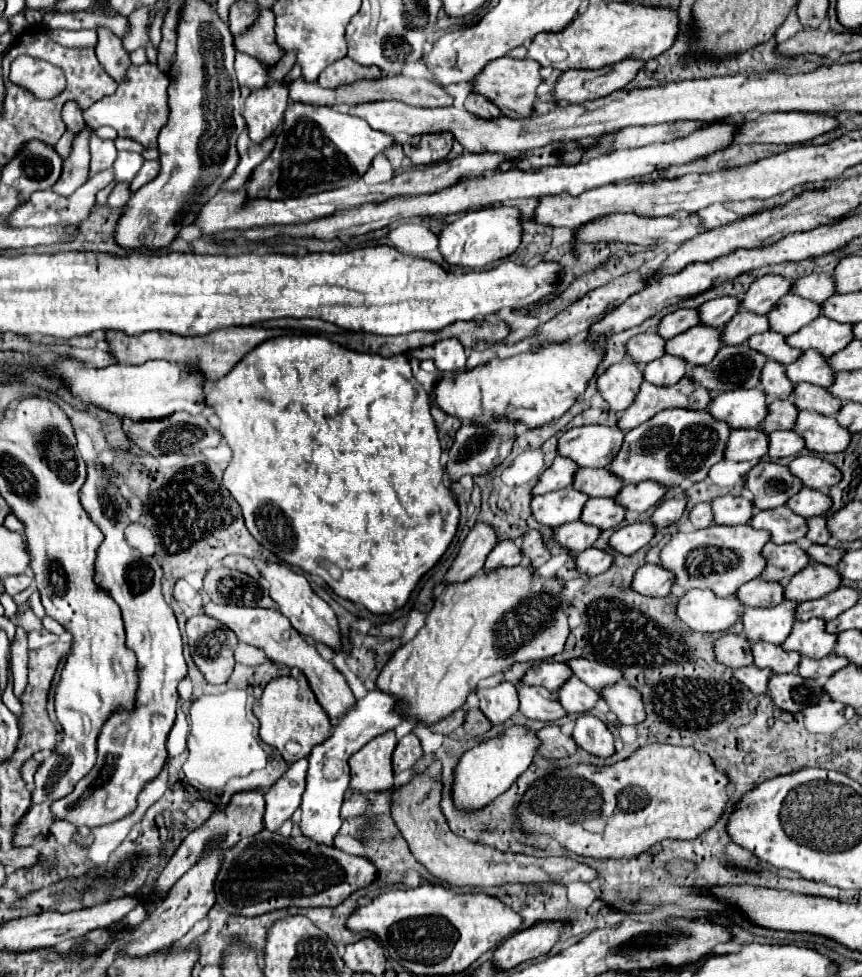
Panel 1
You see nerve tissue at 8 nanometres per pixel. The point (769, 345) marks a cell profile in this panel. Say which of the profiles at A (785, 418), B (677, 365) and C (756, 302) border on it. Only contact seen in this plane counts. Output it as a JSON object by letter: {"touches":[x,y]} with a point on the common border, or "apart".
{"A":"apart","B":"apart","C":"apart"}

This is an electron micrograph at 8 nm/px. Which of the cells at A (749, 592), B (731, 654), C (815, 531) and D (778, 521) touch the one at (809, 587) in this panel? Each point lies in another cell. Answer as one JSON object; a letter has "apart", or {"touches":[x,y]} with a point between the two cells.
{"A":{"touches":[783,591]},"B":"apart","C":"apart","D":"apart"}

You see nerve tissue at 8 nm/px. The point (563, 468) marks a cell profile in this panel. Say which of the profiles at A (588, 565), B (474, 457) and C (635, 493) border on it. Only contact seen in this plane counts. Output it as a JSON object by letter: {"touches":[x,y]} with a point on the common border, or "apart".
{"A":"apart","B":"apart","C":"apart"}

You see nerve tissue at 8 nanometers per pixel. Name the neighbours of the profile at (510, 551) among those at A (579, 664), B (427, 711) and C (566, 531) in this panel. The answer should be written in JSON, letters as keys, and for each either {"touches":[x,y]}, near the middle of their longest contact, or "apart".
{"A":"apart","B":{"touches":[503,566]},"C":"apart"}

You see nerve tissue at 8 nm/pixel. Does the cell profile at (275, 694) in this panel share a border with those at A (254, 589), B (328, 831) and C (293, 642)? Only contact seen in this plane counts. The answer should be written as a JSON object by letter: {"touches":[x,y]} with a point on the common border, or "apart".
{"A":"apart","B":{"touches":[323,741]},"C":{"touches":[316,698]}}

